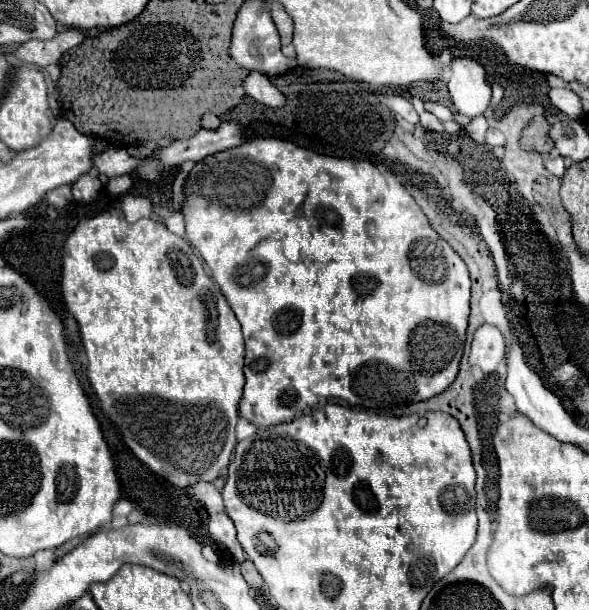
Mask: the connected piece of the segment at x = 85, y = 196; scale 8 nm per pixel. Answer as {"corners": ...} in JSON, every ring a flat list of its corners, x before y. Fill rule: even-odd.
{"corners":[[84,173,82,177,78,177,78,181,72,185,72,195,76,201,80,203,90,203,98,197,98,193,102,191,102,183,94,173]]}

